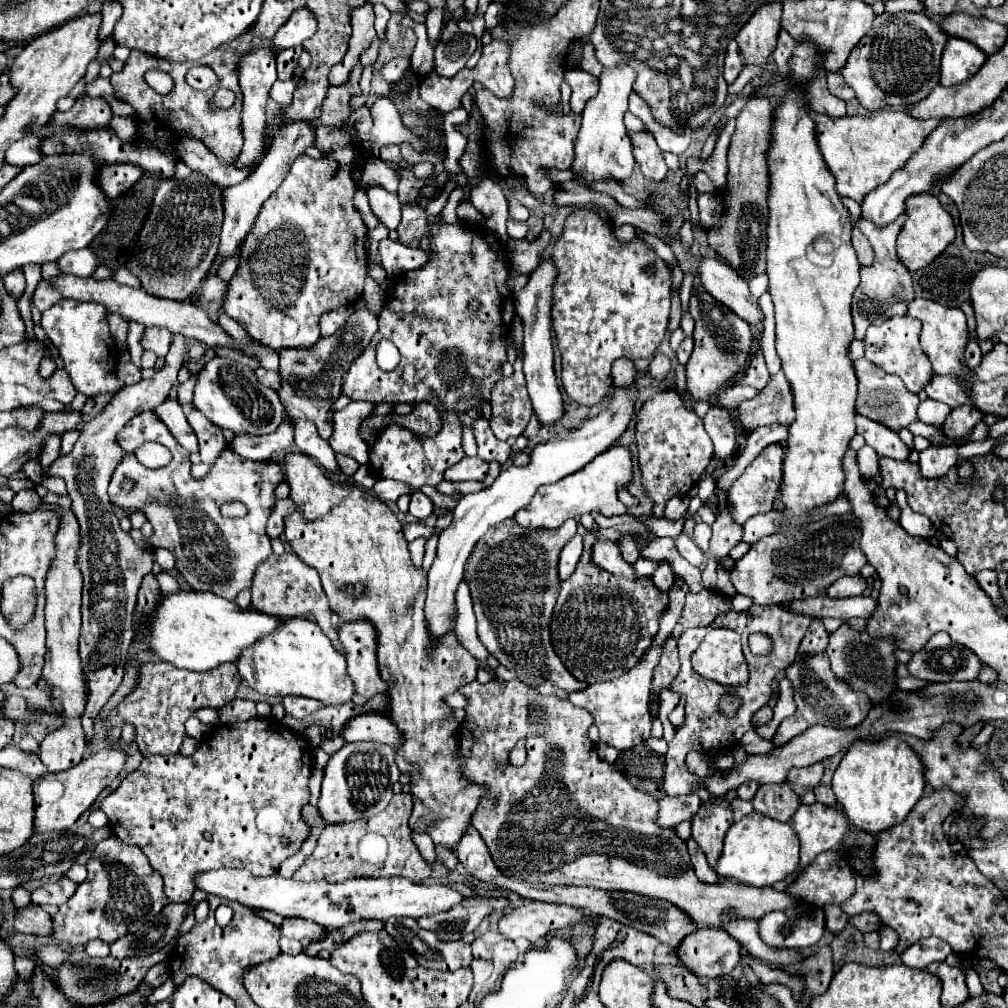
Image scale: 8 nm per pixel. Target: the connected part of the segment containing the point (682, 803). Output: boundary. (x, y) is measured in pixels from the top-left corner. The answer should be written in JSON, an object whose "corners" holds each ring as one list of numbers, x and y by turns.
{"corners":[[696,794,692,796,678,796,678,798,662,798,658,812,658,824,664,828,674,828,684,820,692,820,694,812,702,806,702,800,698,800]]}

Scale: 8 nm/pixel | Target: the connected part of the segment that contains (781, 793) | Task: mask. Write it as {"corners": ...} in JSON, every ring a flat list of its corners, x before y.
{"corners":[[762,784,752,800,754,810,780,822,788,822,802,804,788,784]]}

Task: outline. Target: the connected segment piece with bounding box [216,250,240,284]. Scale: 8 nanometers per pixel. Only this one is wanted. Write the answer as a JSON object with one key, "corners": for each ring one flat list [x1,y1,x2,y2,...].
{"corners":[[240,250,236,252,236,256,234,256,232,260,230,260,230,258,228,258,228,260,224,260,224,262,220,264,218,272,216,272,216,274,220,276,220,280,224,280,226,284,230,282,230,278,232,278,232,276,234,276,234,272,236,272,236,266,238,266,238,254,240,254]]}

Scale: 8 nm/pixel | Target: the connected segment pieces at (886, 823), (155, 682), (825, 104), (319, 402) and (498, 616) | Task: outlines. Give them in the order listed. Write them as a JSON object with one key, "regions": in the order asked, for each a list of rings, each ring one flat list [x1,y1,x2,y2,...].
{"regions":[[[896,736,876,742,854,742,838,764,832,790,852,826,878,834,902,822,924,794,924,764,912,746]],[[158,662,146,664,140,674,138,688,118,706,116,712,108,718,108,726,116,728,122,724,132,724,136,730,138,748,144,756,150,754,176,754,186,738,184,722,198,708,220,708,230,702,238,686,236,664,220,664,210,672,190,672,174,668,172,664]],[[818,74,816,80,812,80,806,88,808,104,814,112,826,114,832,118,846,116,846,102,840,98,834,98,826,88,826,74]],[[356,310,338,332,334,332,328,338,320,338,314,348,306,350,294,350,284,348,280,350,280,376,282,376,282,388,278,392,286,412,296,420,312,420,318,428,318,434,322,440,330,440,332,426,328,424,328,410,340,396,340,378,342,372,350,366,350,362,370,344,372,336,378,330,378,320,370,310]],[[568,520,562,528,550,530,526,530,518,528,514,522,502,522,490,530,490,536,484,536,474,546,470,560,466,562,464,580,470,586,474,614,478,620,478,638,486,650,506,668,514,670,524,684,530,684,540,694,554,694,558,698,568,698,570,692,584,688,586,684,578,682,560,662,550,644,550,618,556,604,560,578,558,578,558,556,568,540,576,534,576,522]]]}

